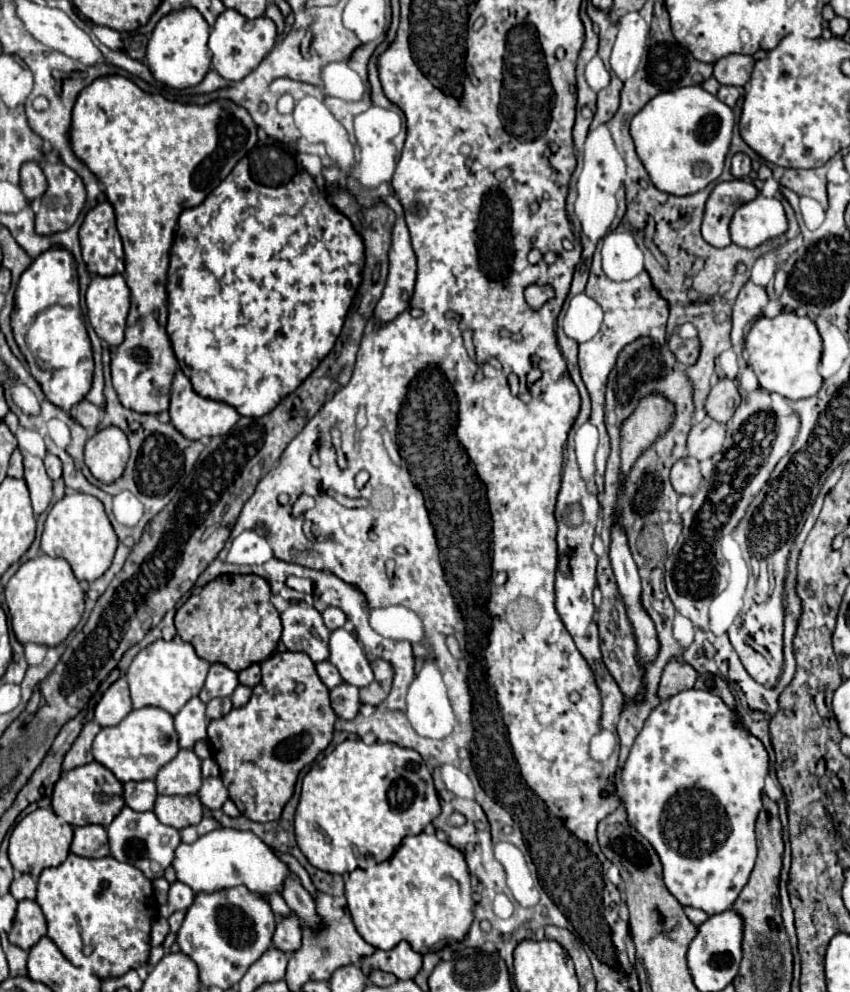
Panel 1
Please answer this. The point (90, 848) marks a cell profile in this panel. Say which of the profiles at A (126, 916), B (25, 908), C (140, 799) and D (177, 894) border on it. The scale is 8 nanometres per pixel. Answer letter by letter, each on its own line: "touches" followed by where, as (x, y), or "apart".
A: touches (87, 856)
B: apart
C: apart
D: apart

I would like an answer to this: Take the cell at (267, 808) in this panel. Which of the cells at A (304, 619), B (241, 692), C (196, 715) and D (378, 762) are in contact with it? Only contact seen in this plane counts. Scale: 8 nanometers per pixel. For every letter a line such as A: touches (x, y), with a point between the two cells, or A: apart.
A: touches (305, 653)
B: touches (246, 703)
C: touches (207, 730)
D: touches (318, 757)

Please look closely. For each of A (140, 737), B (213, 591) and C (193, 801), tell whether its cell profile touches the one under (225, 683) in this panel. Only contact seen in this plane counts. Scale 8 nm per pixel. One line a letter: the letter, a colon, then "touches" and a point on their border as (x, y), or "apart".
A: apart
B: touches (226, 666)
C: apart

